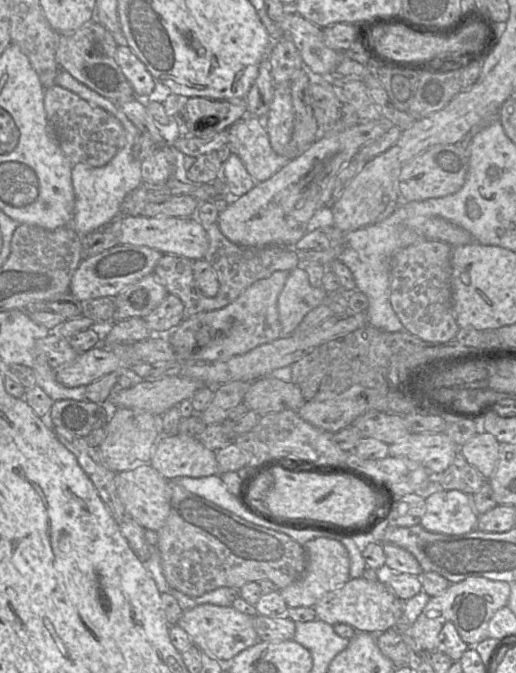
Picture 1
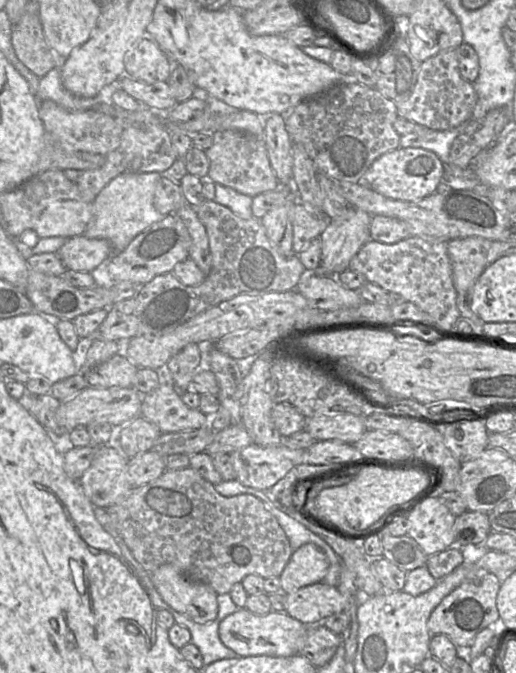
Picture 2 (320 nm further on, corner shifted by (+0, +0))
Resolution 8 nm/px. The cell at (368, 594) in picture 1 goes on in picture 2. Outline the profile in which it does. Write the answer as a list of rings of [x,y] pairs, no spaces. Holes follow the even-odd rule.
[[[323,582],[286,595],[285,612],[305,625],[323,624],[325,618],[343,609],[344,598],[337,587]]]

